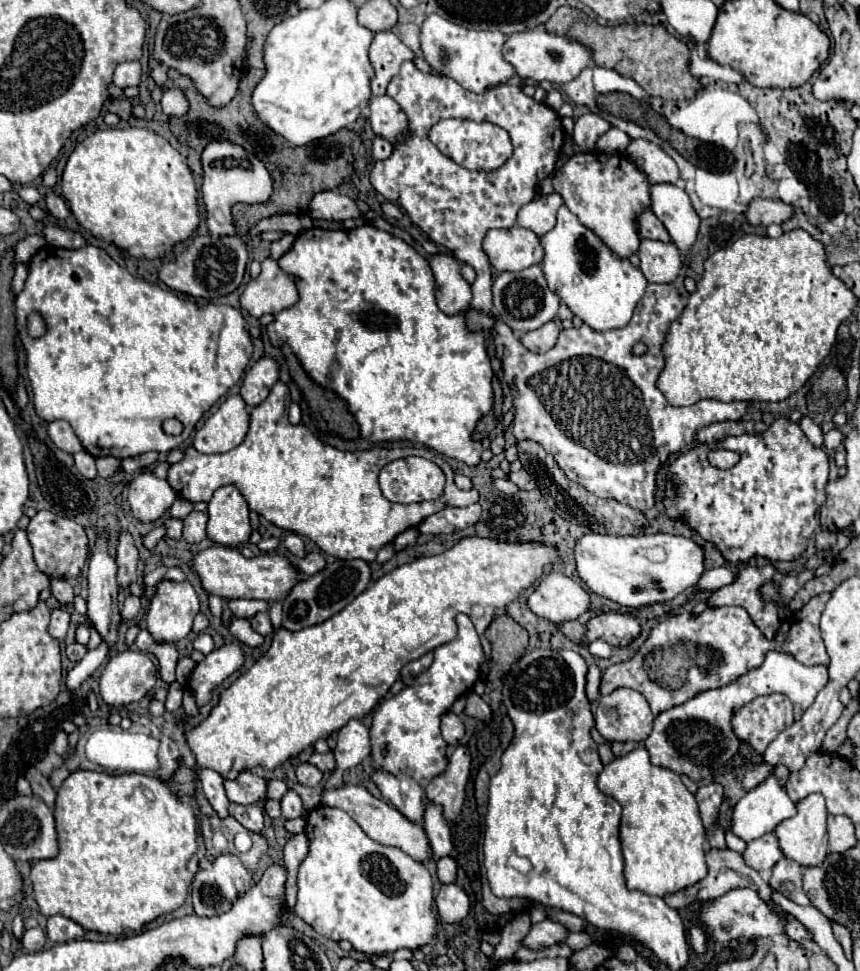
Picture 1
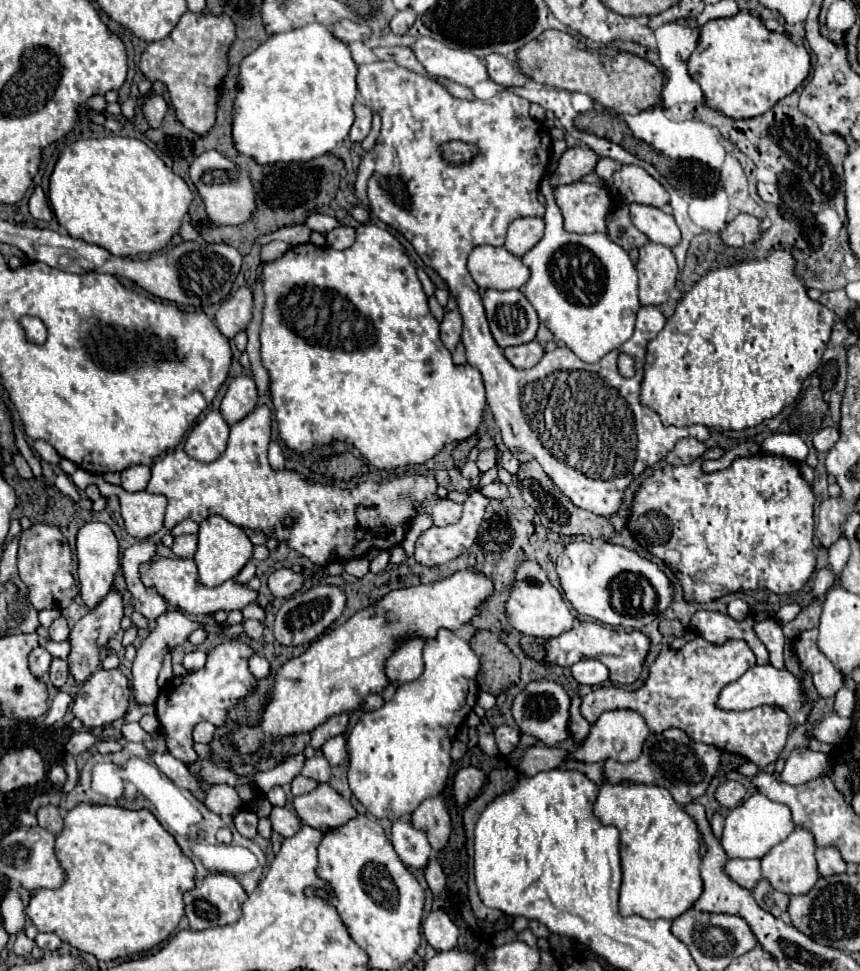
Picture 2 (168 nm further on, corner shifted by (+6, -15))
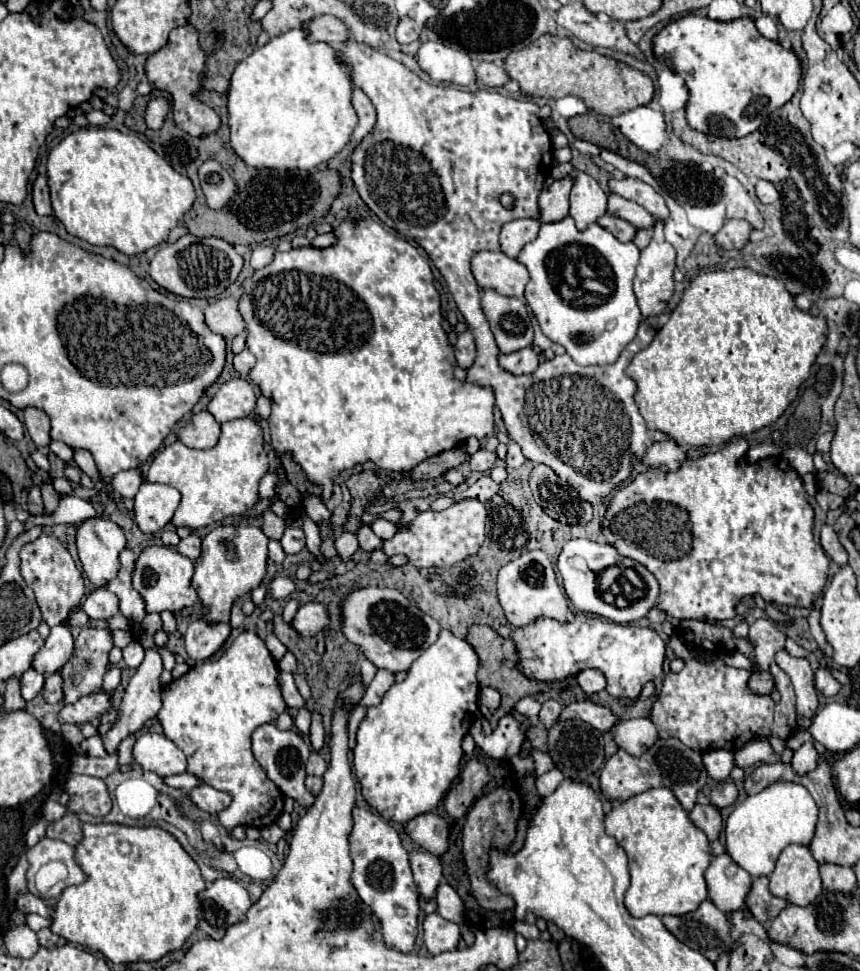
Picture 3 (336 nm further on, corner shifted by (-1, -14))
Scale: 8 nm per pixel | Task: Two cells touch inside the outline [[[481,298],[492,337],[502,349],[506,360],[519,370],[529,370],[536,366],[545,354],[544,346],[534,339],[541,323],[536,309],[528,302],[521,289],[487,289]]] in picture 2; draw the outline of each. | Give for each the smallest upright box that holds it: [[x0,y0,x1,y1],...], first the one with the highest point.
[[481,289,541,349],[502,340,545,370]]

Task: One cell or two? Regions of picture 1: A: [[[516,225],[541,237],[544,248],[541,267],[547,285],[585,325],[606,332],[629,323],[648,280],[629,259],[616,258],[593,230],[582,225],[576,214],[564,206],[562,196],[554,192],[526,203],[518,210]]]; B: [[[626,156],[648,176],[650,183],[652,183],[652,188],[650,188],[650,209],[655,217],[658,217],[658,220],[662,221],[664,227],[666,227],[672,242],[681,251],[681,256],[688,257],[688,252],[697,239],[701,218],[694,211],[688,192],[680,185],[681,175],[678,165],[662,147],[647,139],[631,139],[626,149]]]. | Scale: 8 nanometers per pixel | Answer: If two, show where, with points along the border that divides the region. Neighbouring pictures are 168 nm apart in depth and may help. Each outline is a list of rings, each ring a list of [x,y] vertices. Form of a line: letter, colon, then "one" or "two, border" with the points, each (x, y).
A: two, border (563, 206), (557, 211), (553, 227), (541, 237)
B: two, border (679, 183), (656, 182), (652, 184)

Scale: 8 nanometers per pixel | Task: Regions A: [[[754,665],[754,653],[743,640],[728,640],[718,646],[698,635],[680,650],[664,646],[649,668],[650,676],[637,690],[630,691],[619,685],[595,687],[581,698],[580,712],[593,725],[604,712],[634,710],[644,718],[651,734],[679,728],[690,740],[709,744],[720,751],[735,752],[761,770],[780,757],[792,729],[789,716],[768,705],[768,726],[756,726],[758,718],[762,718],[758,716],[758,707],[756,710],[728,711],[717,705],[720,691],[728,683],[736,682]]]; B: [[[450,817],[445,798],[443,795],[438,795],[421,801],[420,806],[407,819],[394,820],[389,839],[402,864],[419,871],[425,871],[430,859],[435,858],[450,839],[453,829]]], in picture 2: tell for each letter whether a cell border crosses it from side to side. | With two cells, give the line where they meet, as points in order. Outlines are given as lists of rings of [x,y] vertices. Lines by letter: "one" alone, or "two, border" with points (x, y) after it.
A: one
B: two, border (407, 818), (425, 835), (429, 846), (436, 853)

